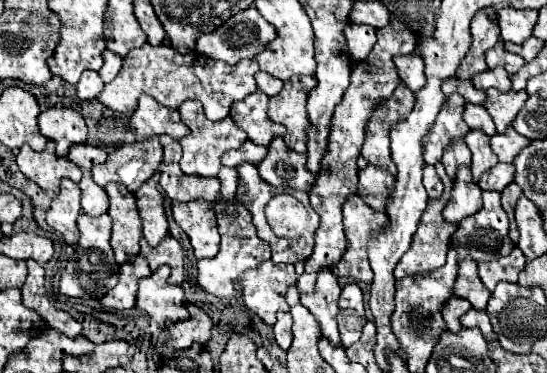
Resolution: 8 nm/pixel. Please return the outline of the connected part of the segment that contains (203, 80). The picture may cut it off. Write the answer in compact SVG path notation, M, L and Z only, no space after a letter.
M144 43L140 49L132 49L124 57L124 65L120 73L116 75L112 83L104 85L104 91L96 99L104 107L118 113L132 113L142 93L154 97L160 105L170 107L170 109L178 109L178 105L182 105L186 99L196 99L204 105L206 117L210 121L220 121L228 115L230 105L234 101L240 101L258 89L254 81L254 75L258 71L260 69L258 69L256 59L244 59L238 65L230 67L222 61L208 59L196 51L182 55L168 45L152 47Z

